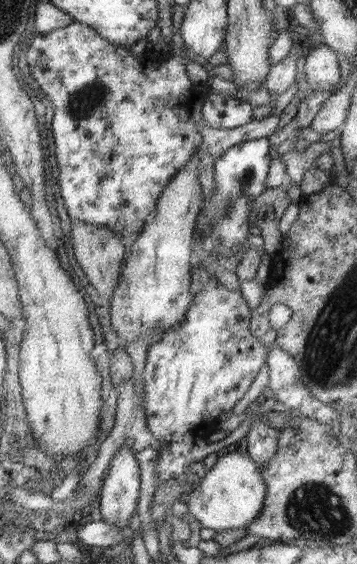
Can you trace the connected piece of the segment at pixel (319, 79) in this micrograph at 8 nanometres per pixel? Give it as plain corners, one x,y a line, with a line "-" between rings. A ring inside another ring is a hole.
321,44
317,49
309,51
305,57
304,73
309,82
309,90
316,91
332,90
334,86
339,84
341,80
341,68
339,67
339,56
334,50
331,50
327,45

